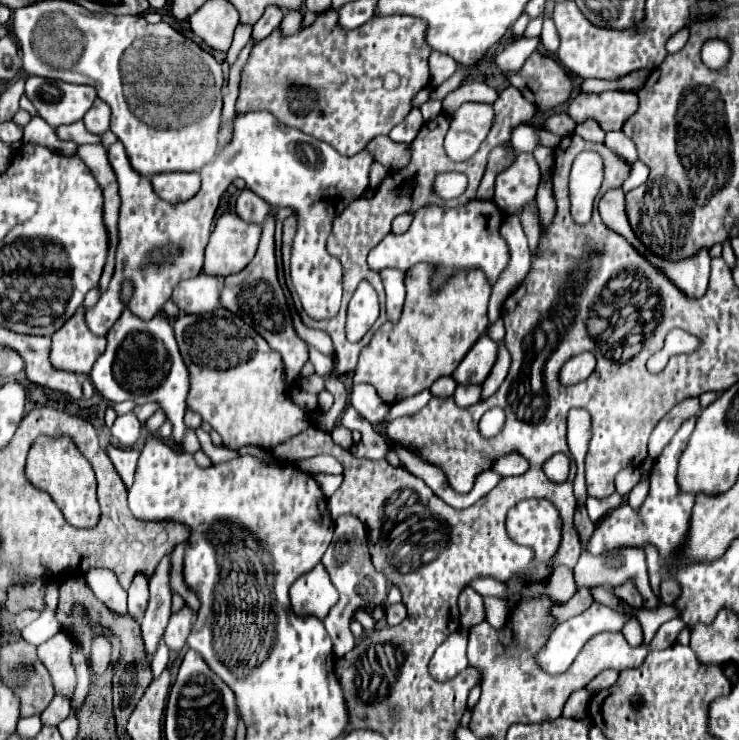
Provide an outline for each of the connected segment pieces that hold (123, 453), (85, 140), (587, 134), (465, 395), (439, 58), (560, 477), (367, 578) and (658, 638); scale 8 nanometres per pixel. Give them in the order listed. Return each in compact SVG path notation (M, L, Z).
M112 444L106 446L106 454L112 460L116 472L120 474L120 478L126 482L126 486L132 486L134 480L134 468L136 468L136 458L138 458L138 450L126 450L126 448L116 448Z
M82 120L72 126L60 126L56 129L56 136L60 140L70 140L74 144L98 144L100 142L100 136L88 132Z
M588 118L586 122L582 122L582 124L578 124L576 126L576 130L574 132L578 132L584 140L596 140L596 142L604 142L604 130L596 124L596 120L594 118Z
M458 384L454 398L458 406L476 404L482 398L482 384Z
M430 54L430 76L432 76L432 86L440 86L446 78L452 76L452 72L456 70L456 62L454 58L448 58L444 54Z
M562 453L555 454L544 463L543 470L553 482L565 482L570 470L570 460Z
M344 514L336 520L334 538L332 538L326 554L322 556L322 564L328 570L332 584L340 592L340 600L338 600L338 604L334 604L330 608L328 616L324 618L324 626L334 642L334 654L338 658L342 658L344 654L348 654L356 646L356 638L348 630L350 616L358 608L382 606L386 596L388 596L388 580L382 572L376 572L376 568L372 566L370 552L368 552L368 530L364 528L364 524L356 516L348 516L348 514Z
M674 618L674 620L664 622L664 624L658 628L656 636L652 638L650 650L666 650L668 646L672 646L672 644L676 642L676 636L678 636L684 628L686 628L686 624L680 622L680 618Z

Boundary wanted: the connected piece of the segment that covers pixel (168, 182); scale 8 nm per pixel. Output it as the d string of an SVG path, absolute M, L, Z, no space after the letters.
M168 172L168 174L156 174L156 178L152 178L152 186L154 192L166 200L166 202L184 202L190 200L192 196L198 194L200 190L200 174L190 172Z

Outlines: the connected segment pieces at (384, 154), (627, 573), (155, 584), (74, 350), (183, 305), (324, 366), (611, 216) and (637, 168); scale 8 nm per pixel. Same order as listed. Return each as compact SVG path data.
M376 136L368 142L364 150L368 150L376 162L388 168L388 166L402 166L404 162L408 162L406 148L408 146L396 146L388 136Z
M618 550L612 554L604 554L600 558L592 558L590 554L582 554L576 568L576 582L580 586L620 586L624 582L632 582L638 586L644 600L644 608L655 608L660 601L650 586L646 556L642 550Z
M170 554L162 558L162 562L156 566L154 574L150 576L150 602L146 608L146 614L140 622L142 626L142 638L146 644L146 652L152 658L158 646L160 636L164 634L164 626L170 618L170 606L172 606L172 590L170 590Z
M80 306L76 314L56 334L52 334L50 362L58 370L88 374L106 348L106 340L94 336L84 324L84 312L86 308Z
M198 274L196 278L180 282L172 292L172 300L182 316L212 312L218 306L218 298L220 298L218 278L206 274Z
M308 348L308 356L310 356L310 362L314 364L314 368L316 368L318 374L328 374L328 370L332 368L330 356L324 356L322 352L316 352L312 348Z
M620 188L610 190L600 198L598 210L600 210L600 216L608 228L622 234L628 242L638 242L638 246L642 246L640 238L636 236L636 232L630 226L630 220L626 214L626 198L624 198L624 192Z
M634 162L634 164L632 164L632 174L630 174L628 180L624 182L622 190L624 190L624 192L630 192L632 188L642 186L642 184L648 180L648 174L650 174L650 168L648 168L646 164L642 164L642 162Z

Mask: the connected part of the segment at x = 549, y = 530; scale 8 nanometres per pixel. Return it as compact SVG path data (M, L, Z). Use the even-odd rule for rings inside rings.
M530 498L510 508L506 518L508 534L518 544L534 548L534 562L548 562L556 556L562 540L562 518L546 498Z

